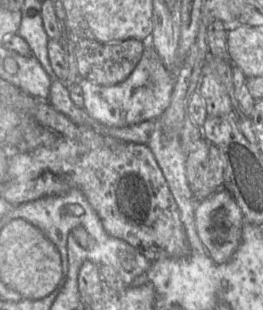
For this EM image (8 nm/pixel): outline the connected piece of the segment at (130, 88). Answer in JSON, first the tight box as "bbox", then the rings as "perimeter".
{"bbox":[78,39,174,127],"perimeter":[[[150,39],[143,41],[143,56],[123,82],[113,86],[97,85],[81,78],[78,85],[84,96],[84,110],[93,119],[110,127],[126,127],[143,121],[157,120],[167,108],[174,87],[173,74],[170,73],[150,44]]]}

